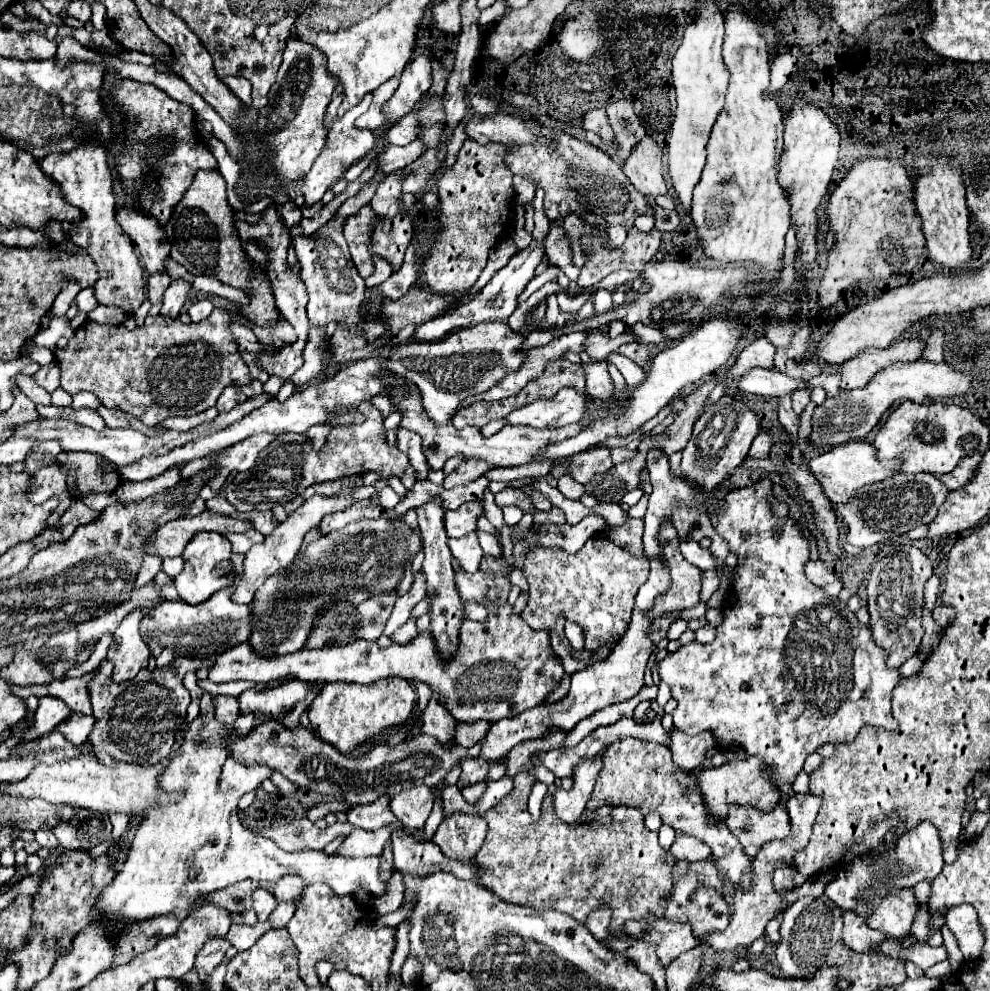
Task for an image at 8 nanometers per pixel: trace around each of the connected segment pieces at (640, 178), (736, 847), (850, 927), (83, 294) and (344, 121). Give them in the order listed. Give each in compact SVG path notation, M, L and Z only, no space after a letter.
M646 134L624 160L622 166L628 180L646 196L656 198L658 194L668 192L668 184L664 178L664 164L662 164L662 148L658 142Z
M626 738L612 744L612 754L604 754L602 758L604 770L600 772L592 798L586 804L588 810L598 810L604 804L624 804L636 806L644 816L650 812L660 812L662 824L672 826L676 834L694 836L712 848L714 866L720 874L726 874L736 890L748 890L748 886L752 886L752 860L744 854L740 842L730 834L726 822L718 818L718 822L712 824L712 818L708 818L708 812L704 810L704 800L700 798L700 790L696 790L698 770L692 770L692 774L676 770L668 746L636 738Z
M844 912L844 934L842 934L844 946L864 952L864 954L882 954L880 944L888 940L888 936L880 934L878 930L872 930L862 916L854 912Z
M84 288L78 292L76 296L76 306L78 306L78 312L90 312L96 308L96 298L94 298L94 290L92 288Z
M338 94L338 96L332 98L332 102L330 102L330 106L328 106L328 110L326 110L326 124L324 124L324 126L328 128L326 146L322 148L320 156L316 158L310 174L306 174L304 184L302 184L302 194L304 194L304 198L306 198L306 206L312 206L314 202L318 202L318 200L324 196L324 192L326 192L334 182L338 182L340 178L344 178L344 172L346 172L352 164L360 162L360 160L374 148L374 142L376 142L376 140L374 140L374 132L372 132L372 130L360 130L360 128L356 128L356 124L354 124L354 120L368 110L370 102L372 102L372 94L366 94L364 100L362 100L356 108L348 110L348 112L340 118L340 116L336 114L336 110L338 110L338 106L342 104L342 94Z

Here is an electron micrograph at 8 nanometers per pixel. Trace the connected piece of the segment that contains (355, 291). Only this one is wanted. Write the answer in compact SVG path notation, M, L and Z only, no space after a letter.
M336 212L332 220L328 220L318 232L316 240L306 238L300 226L290 230L292 244L300 264L300 276L308 288L308 320L312 326L326 326L328 322L344 322L348 326L358 324L358 308L364 302L364 278L358 274L356 266L352 264L342 226L344 226L344 212Z

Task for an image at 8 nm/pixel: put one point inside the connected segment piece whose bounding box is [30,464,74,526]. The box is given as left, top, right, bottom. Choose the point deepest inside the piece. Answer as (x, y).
(51, 481)

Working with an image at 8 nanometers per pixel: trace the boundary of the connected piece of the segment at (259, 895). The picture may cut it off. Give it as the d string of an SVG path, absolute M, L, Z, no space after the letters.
M260 888L260 890L256 890L256 892L254 892L254 896L252 896L252 898L254 898L252 908L254 908L254 912L258 914L258 920L260 920L260 922L266 922L266 920L270 918L272 910L278 906L278 902L276 902L274 894L270 894L268 890Z

